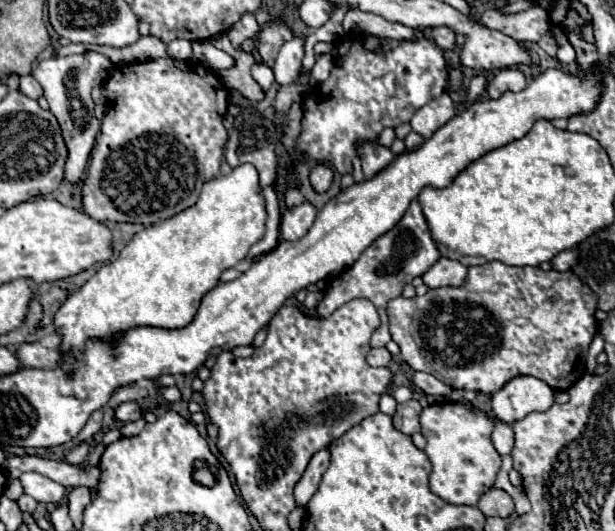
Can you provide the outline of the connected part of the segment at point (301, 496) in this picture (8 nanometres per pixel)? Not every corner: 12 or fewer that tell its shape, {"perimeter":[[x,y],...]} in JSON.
{"perimeter":[[323,449],[309,461],[295,485],[295,503],[307,507],[329,467]]}

